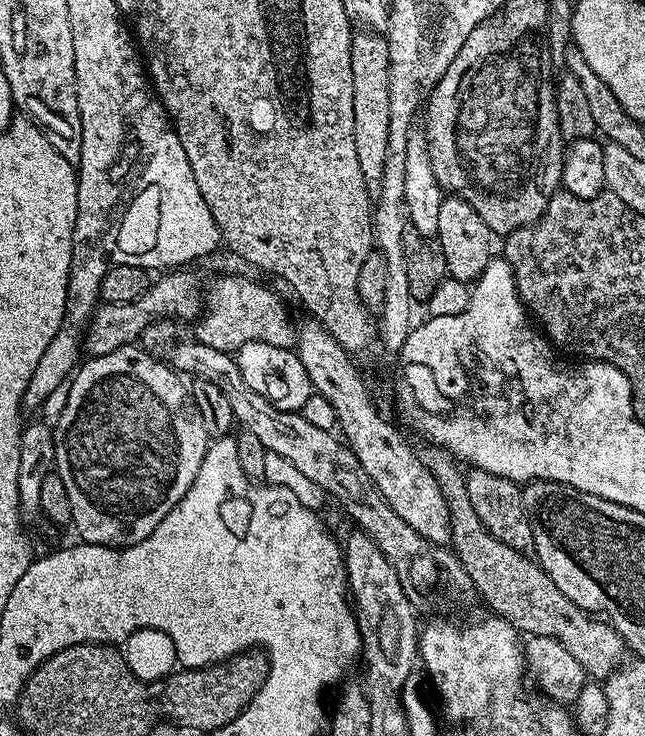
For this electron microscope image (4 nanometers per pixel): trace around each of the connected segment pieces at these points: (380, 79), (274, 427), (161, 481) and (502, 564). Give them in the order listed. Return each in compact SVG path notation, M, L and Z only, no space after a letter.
M364 30L357 31L352 38L350 70L354 74L354 147L358 150L358 166L362 166L368 191L376 194L380 190L380 179L386 166L390 142L390 70L388 69L387 39L380 34L369 34Z
M197 340L181 342L173 347L170 354L173 369L177 373L190 374L189 377L214 383L214 386L225 395L231 412L243 429L255 434L267 451L281 454L282 458L293 462L306 478L310 478L325 493L332 495L336 488L350 488L358 478L369 476L366 470L361 468L361 463L352 449L341 439L339 442L334 436L335 433L318 428L308 422L300 412L278 410L262 395L251 390L243 381L242 372L231 353L216 350Z
M129 346L110 350L110 354L93 356L85 359L77 367L71 377L70 398L67 399L66 410L54 421L56 438L56 467L55 472L61 476L66 491L70 496L70 506L73 508L71 523L80 531L79 539L86 544L101 544L107 548L129 548L131 544L142 542L174 510L174 506L190 490L194 478L198 478L198 466L202 466L202 458L206 454L210 437L206 426L202 426L202 414L198 414L196 404L192 401L189 389L183 384L181 377L163 359L150 355L139 346Z
M425 447L422 459L442 490L442 498L446 498L448 517L450 518L451 547L466 568L473 580L475 591L488 603L489 613L501 616L510 622L516 631L528 636L545 636L554 638L578 658L585 673L593 681L603 682L625 663L626 645L611 624L600 618L593 618L582 611L540 567L531 555L519 552L506 542L494 538L482 526L482 518L474 514L474 506L470 506L470 494L466 494L465 473L459 472L457 461L444 448Z

